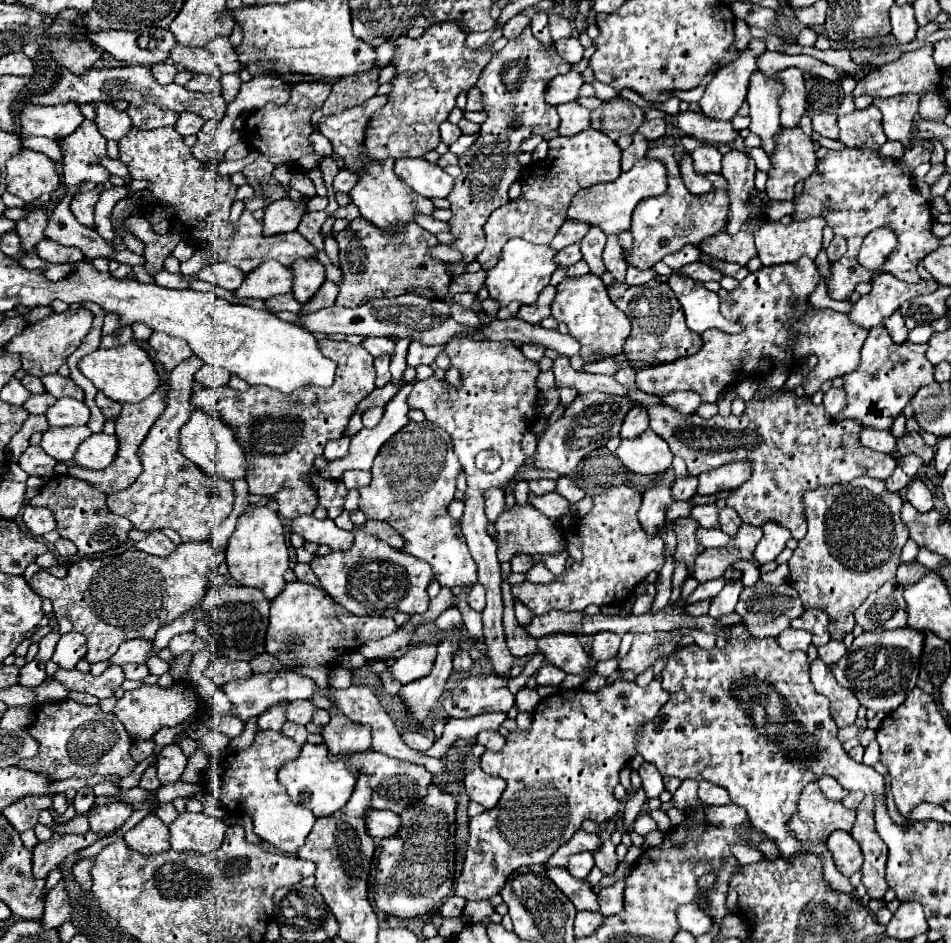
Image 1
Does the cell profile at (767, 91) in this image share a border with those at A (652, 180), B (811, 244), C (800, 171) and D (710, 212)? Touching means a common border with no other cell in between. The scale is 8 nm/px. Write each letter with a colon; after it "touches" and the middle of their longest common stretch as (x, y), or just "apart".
A: apart
B: apart
C: touches (774, 141)
D: apart

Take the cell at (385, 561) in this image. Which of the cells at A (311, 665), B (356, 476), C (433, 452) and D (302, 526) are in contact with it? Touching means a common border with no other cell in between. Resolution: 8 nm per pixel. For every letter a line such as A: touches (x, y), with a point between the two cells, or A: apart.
A: touches (348, 609)
B: apart
C: touches (420, 559)
D: touches (348, 549)

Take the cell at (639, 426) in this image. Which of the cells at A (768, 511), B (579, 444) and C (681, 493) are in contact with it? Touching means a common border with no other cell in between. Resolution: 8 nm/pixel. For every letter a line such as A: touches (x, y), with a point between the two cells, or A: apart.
A: touches (645, 411)
B: touches (622, 421)
C: apart

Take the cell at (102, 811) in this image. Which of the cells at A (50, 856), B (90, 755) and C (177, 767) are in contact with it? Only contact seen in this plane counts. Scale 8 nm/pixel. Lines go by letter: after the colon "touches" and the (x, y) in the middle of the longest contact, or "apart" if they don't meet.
A: touches (98, 831)
B: apart
C: apart

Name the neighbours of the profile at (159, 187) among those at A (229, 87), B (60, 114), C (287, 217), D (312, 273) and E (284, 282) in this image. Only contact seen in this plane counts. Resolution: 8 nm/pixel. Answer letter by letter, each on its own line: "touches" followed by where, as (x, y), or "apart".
A: apart
B: apart
C: touches (274, 233)
D: touches (298, 259)
E: touches (268, 259)

